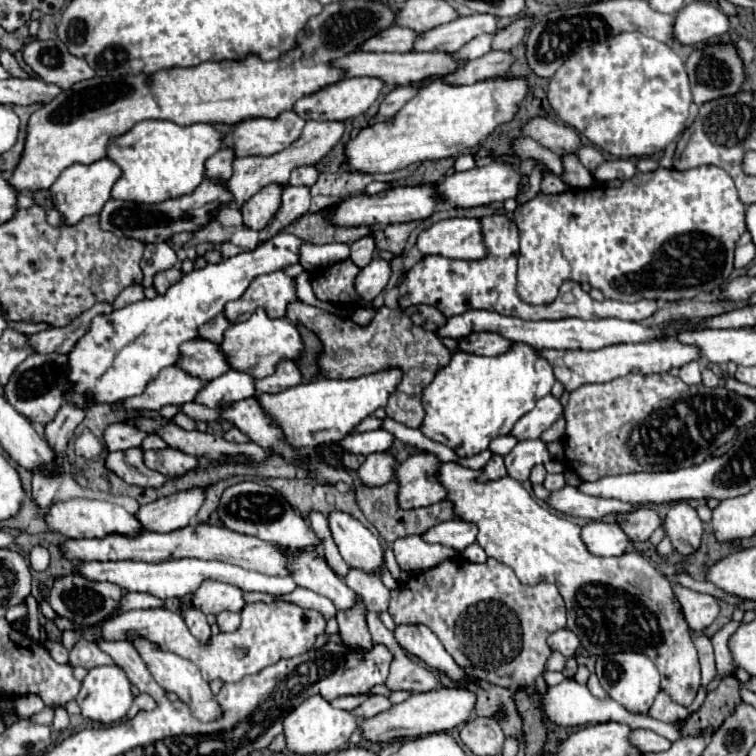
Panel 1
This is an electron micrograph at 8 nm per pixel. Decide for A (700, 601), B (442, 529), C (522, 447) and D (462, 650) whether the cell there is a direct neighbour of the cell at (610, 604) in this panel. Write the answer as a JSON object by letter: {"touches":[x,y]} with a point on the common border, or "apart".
{"A":{"touches":[680,606]},"B":{"touches":[472,522]},"C":{"touches":[514,478]},"D":{"touches":[534,585]}}

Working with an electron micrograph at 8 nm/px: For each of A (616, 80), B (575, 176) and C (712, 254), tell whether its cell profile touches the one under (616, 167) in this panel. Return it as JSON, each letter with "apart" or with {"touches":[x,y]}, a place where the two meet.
{"A":{"touches":[622,157]},"B":{"touches":[592,177]},"C":{"touches":[631,176]}}

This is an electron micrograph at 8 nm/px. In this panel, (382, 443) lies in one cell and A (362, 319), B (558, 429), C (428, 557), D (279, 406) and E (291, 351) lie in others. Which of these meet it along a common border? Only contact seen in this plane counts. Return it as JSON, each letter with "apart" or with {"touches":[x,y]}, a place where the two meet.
{"A":"apart","B":"apart","C":"apart","D":{"touches":[345,436]},"E":"apart"}

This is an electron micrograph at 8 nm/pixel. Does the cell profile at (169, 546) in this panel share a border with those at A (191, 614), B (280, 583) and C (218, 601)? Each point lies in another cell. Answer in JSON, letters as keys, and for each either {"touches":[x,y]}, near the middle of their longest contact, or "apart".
{"A":"apart","B":{"touches":[187,557]},"C":"apart"}

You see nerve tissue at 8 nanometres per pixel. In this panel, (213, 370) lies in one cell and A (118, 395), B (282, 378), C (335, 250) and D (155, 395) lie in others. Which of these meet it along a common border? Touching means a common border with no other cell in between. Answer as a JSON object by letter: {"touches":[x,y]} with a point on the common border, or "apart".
{"A":{"touches":[180,349]},"B":"apart","C":"apart","D":{"touches":[191,374]}}

